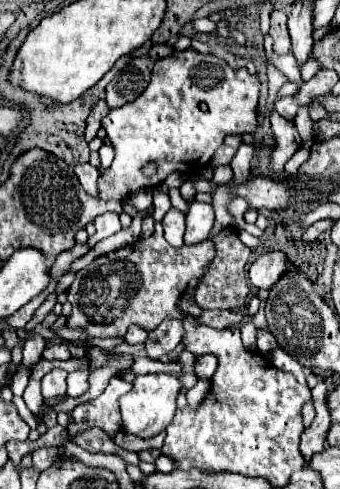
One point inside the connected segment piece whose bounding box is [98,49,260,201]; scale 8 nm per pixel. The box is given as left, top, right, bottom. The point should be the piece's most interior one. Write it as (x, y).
(165, 125)

